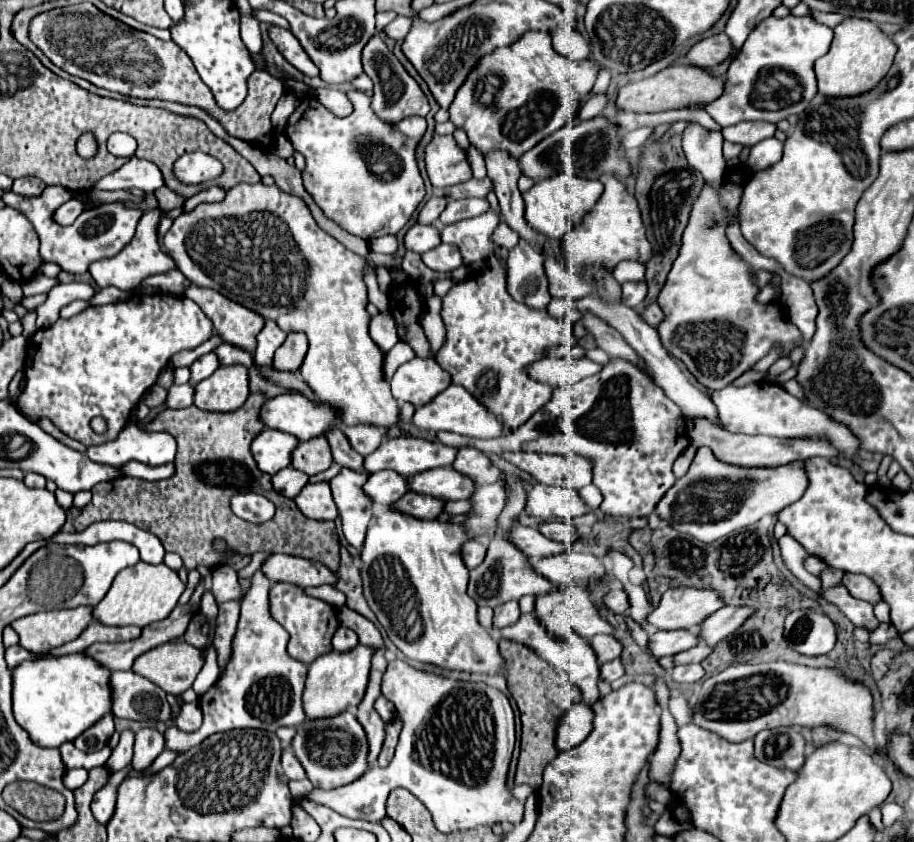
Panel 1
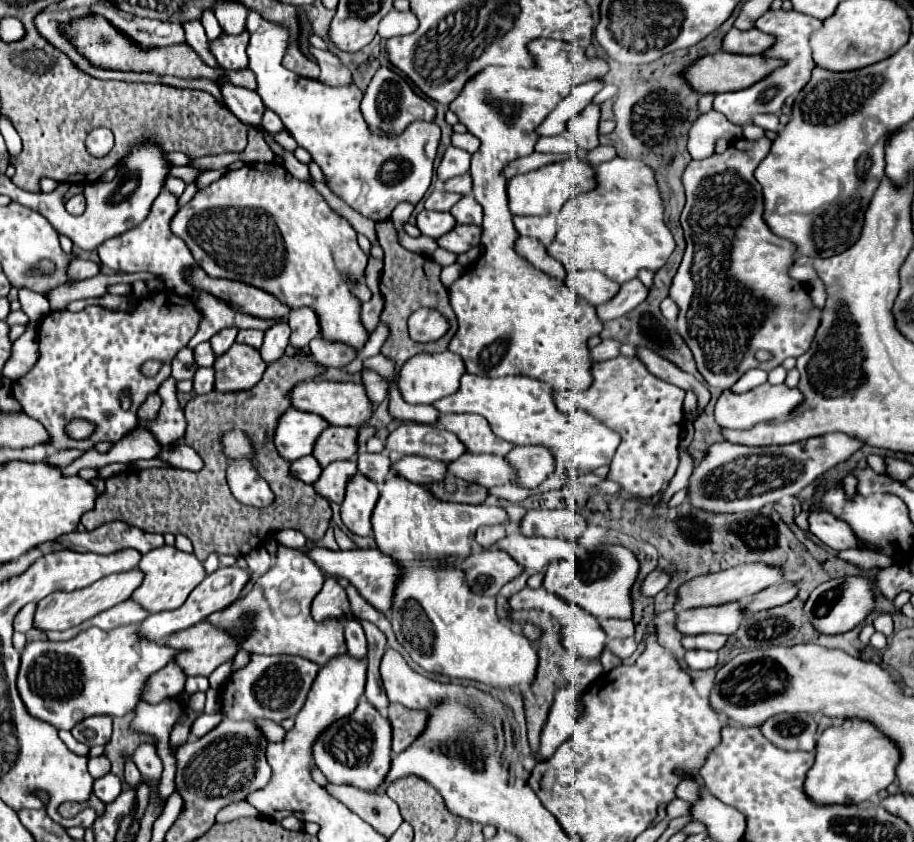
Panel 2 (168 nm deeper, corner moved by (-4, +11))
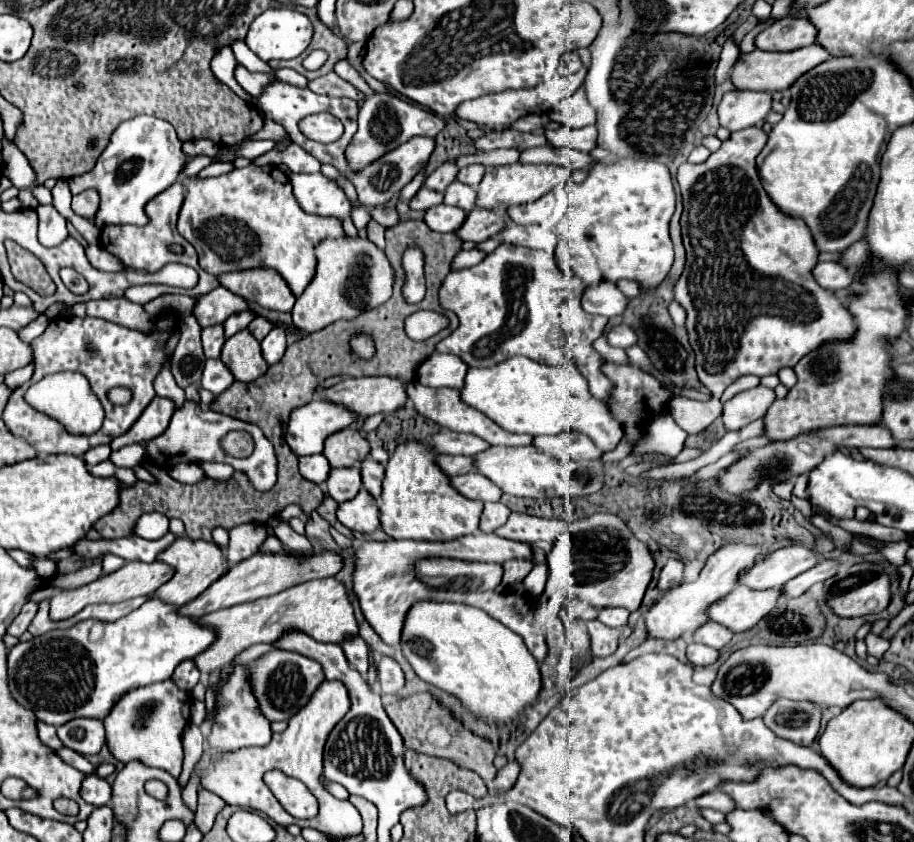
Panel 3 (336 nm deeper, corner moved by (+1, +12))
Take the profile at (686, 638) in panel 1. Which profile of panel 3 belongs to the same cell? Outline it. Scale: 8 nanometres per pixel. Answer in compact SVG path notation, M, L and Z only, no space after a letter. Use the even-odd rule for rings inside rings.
M737 586L725 598L713 602L707 608L707 616L731 632L745 632L777 606L779 596L779 590L749 590L747 586Z

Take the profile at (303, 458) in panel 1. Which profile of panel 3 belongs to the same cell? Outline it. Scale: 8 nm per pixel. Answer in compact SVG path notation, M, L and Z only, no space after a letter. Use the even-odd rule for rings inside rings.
M345 428L339 430L335 434L331 434L325 440L325 448L323 448L323 456L329 458L329 464L333 468L349 468L349 466L357 466L359 460L349 456L349 450L355 450L357 456L361 454L361 458L365 458L365 454L369 452L369 442L355 430L355 428Z

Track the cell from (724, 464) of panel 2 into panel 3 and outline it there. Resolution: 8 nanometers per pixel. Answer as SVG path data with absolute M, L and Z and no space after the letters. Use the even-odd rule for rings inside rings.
M883 424L875 426L839 426L839 428L825 428L815 430L807 434L799 434L797 438L785 440L785 442L773 442L761 448L747 450L735 464L731 464L717 480L719 488L729 492L731 496L743 494L743 488L755 488L761 480L773 480L773 482L787 482L791 478L797 478L801 474L809 474L815 466L823 462L829 454L833 454L837 448L893 448L895 442L889 434L889 430Z

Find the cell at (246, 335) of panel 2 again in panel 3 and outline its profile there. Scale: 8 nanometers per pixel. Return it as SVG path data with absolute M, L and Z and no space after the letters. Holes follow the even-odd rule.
M261 316L261 318L255 318L255 320L247 326L247 330L249 330L249 332L253 334L253 338L259 340L259 342L269 334L271 328L273 328L273 326L269 326L269 320L263 318L263 316Z

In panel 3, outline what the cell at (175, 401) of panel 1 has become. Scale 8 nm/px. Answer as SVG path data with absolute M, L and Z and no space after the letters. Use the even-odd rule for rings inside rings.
M207 360L201 376L201 386L213 394L221 394L225 388L233 384L231 372L225 368L221 360Z

